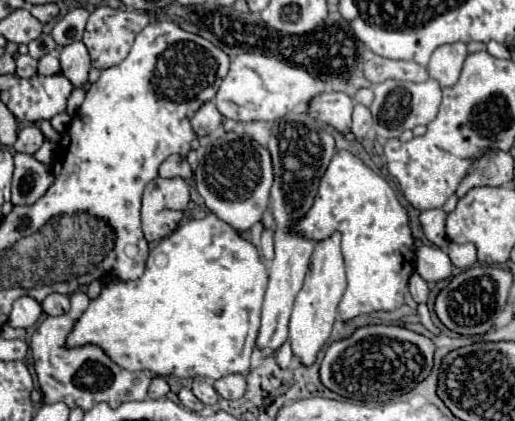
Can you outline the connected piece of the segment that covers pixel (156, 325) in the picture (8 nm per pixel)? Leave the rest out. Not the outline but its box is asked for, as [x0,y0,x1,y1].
[68,213,268,379]

